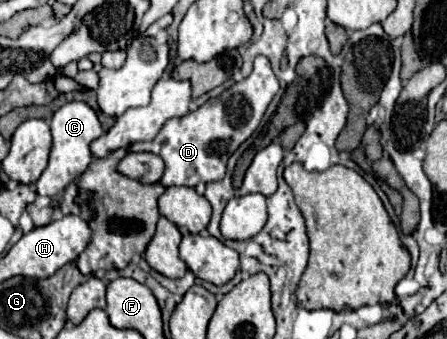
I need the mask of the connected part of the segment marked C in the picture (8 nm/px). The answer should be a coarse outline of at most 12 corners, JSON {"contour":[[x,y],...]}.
{"contour":[[69,102],[53,114],[49,164],[37,194],[55,198],[83,170],[103,134],[95,110]]}

